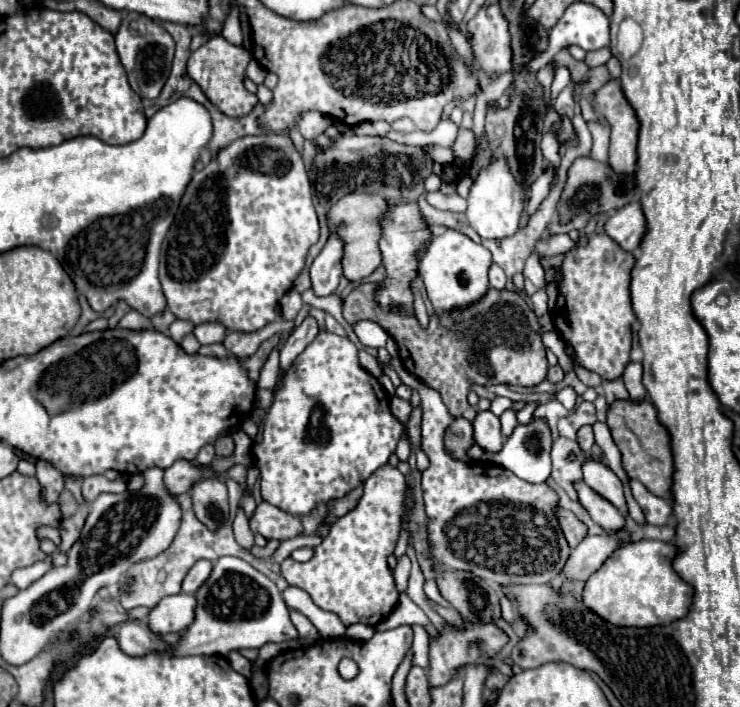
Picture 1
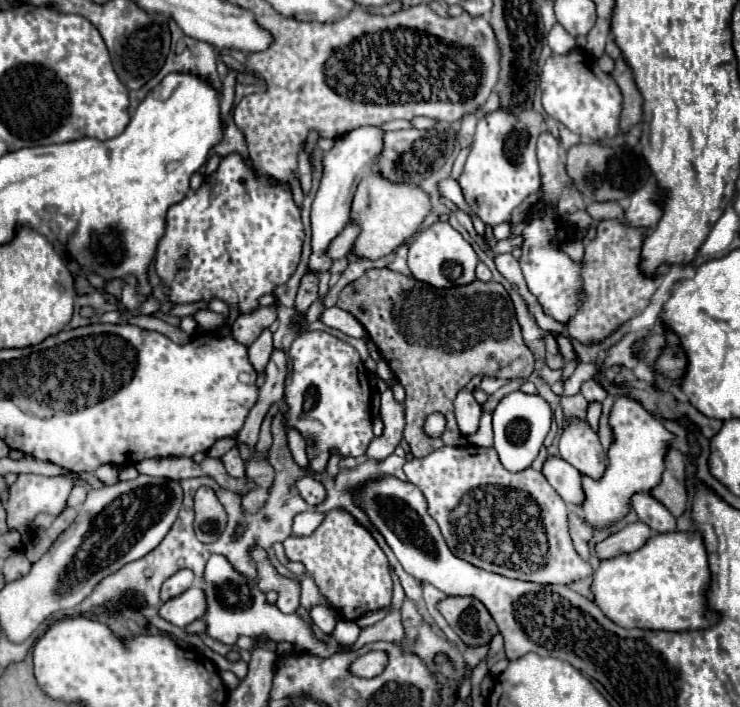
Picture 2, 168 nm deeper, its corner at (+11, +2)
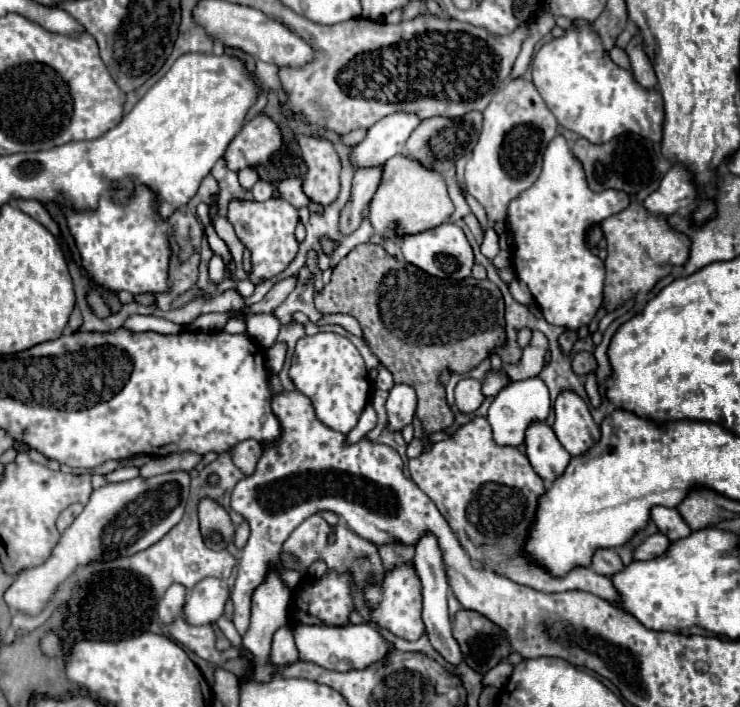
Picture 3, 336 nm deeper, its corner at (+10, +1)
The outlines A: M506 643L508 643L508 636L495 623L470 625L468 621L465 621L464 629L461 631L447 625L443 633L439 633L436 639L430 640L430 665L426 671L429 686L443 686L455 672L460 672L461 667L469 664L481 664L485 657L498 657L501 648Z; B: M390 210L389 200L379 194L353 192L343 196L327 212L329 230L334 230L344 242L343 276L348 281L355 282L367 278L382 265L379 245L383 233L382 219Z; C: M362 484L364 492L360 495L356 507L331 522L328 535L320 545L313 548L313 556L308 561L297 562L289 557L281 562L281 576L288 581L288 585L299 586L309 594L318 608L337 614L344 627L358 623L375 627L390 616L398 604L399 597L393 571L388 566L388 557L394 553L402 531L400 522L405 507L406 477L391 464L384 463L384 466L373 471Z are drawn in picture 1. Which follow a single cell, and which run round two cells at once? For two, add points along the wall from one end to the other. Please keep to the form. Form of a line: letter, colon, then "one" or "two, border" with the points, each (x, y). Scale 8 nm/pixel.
A: one
B: one
C: one

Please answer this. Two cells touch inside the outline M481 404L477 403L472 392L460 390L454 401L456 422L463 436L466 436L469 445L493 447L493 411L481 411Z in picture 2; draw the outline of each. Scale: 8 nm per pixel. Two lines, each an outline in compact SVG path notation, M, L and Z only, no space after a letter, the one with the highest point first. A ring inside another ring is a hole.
M467 389L460 390L454 401L456 422L463 436L471 436L479 430L482 416L481 404L477 403L472 392Z
M485 411L481 413L482 416L479 419L479 430L471 436L466 436L469 445L482 447L493 447L494 434L493 434L493 411Z

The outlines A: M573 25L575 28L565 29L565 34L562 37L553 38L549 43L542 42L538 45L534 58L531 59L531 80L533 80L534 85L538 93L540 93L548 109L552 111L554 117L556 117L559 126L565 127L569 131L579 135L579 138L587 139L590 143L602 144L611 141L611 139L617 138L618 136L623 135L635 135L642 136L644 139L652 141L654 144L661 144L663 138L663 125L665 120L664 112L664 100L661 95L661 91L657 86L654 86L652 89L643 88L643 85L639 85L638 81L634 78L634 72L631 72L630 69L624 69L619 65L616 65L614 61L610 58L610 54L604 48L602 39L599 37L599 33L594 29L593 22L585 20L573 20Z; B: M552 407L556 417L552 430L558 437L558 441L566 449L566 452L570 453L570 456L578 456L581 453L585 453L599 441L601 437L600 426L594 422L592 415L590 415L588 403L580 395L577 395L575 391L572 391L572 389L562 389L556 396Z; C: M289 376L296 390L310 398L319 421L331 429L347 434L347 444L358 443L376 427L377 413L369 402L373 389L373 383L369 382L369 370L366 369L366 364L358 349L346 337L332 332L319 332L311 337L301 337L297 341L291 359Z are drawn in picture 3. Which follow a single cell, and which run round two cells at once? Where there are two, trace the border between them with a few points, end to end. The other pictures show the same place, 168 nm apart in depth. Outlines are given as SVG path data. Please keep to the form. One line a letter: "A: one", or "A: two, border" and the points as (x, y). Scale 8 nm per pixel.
A: one
B: one
C: two, border (368, 401), (363, 406), (353, 427), (346, 433)

